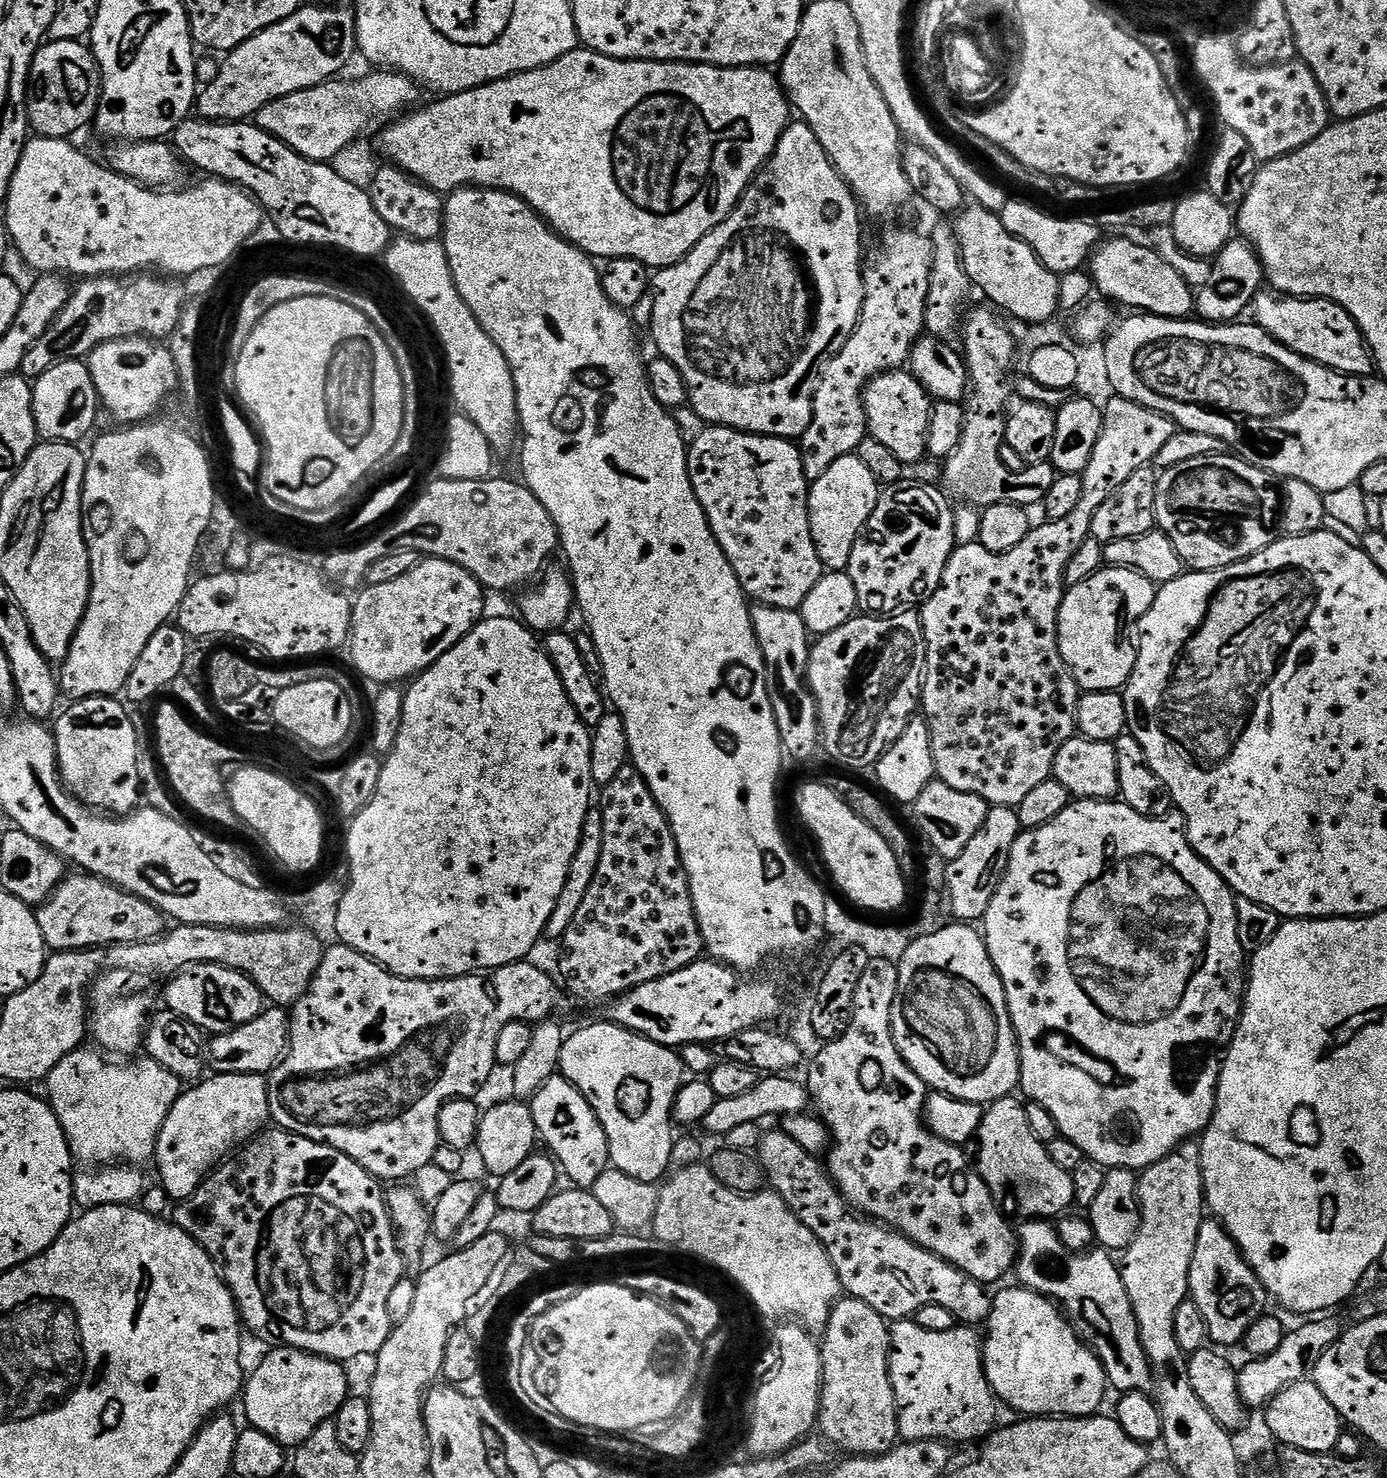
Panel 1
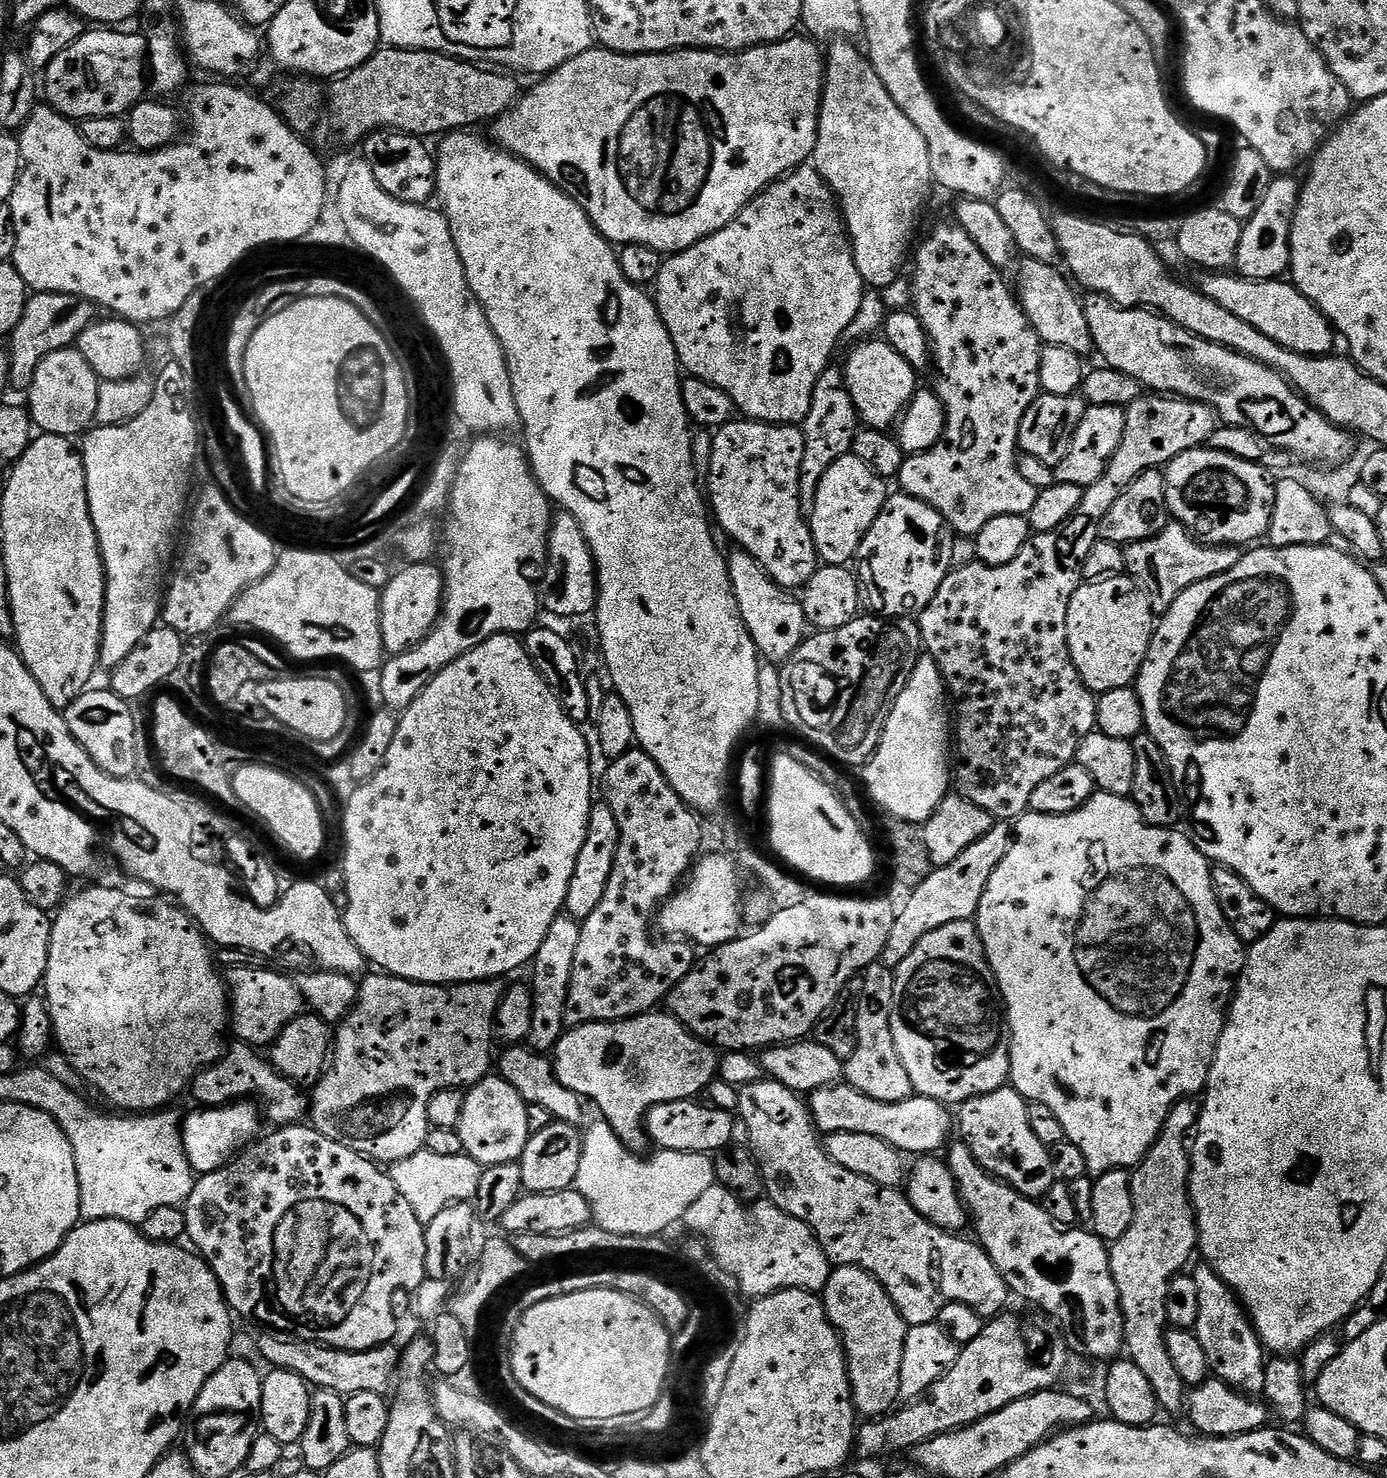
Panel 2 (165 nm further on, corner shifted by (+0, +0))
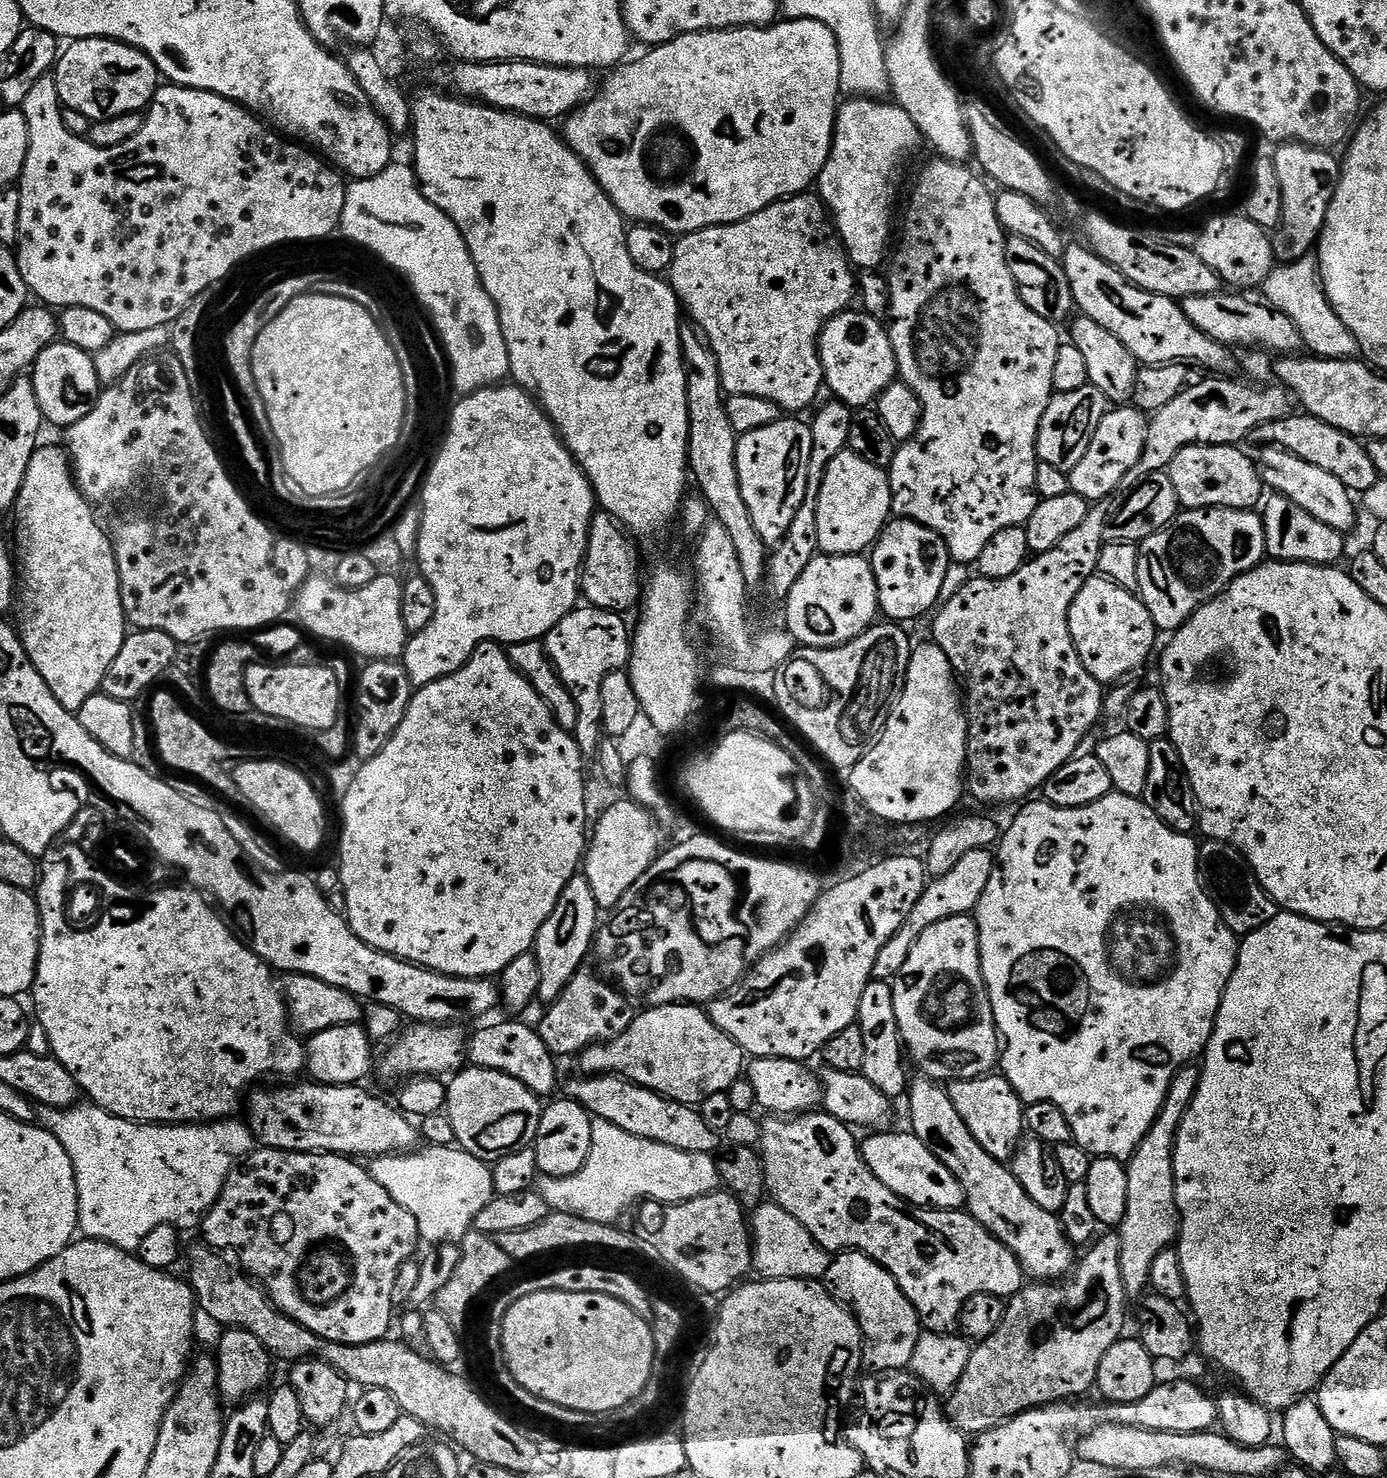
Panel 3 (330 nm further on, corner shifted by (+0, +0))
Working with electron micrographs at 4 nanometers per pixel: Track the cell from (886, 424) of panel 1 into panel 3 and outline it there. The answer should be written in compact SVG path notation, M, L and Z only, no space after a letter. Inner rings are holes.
M845 310L839 312L837 316L831 322L820 331L820 361L822 362L822 370L824 371L824 383L826 385L827 391L832 391L831 395L835 399L841 400L843 404L847 404L849 408L855 410L858 408L866 408L875 405L876 399L882 394L882 390L886 390L886 386L890 386L893 382L898 379L898 373L896 370L896 359L894 358L894 346L890 342L888 337L888 329L885 325L881 323L877 317L868 315L867 312L863 310L857 310L857 312L852 312L853 310Z

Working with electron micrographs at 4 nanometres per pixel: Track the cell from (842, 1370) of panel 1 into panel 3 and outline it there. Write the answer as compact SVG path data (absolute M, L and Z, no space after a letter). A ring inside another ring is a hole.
M841 1252L832 1256L830 1270L822 1277L823 1283L829 1292L840 1301L844 1307L849 1308L855 1316L860 1333L864 1339L862 1360L865 1365L873 1368L873 1373L887 1374L907 1369L914 1358L914 1346L918 1346L918 1338L922 1335L922 1325L916 1307L902 1294L898 1282L878 1262L871 1260L861 1252Z

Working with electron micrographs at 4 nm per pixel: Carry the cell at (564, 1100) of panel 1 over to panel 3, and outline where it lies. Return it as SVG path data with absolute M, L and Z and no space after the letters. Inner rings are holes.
M508 1018L505 1024L492 1024L489 1028L480 1028L466 1044L466 1056L477 1068L489 1068L495 1072L504 1072L510 1078L518 1078L534 1095L548 1098L556 1088L557 1057L542 1042L539 1031L528 1024L519 1024L519 1019Z

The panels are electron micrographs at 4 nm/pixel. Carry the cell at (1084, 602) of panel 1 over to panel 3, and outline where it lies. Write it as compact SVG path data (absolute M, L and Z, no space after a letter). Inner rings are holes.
M1094 575L1078 590L1078 598L1068 611L1068 625L1070 626L1070 638L1078 650L1078 658L1082 658L1082 666L1090 670L1090 674L1101 686L1112 686L1123 676L1136 672L1148 660L1152 647L1156 644L1158 629L1154 618L1150 618L1150 610L1140 601L1136 592L1127 592L1122 586L1118 586L1113 580L1107 580L1105 576Z

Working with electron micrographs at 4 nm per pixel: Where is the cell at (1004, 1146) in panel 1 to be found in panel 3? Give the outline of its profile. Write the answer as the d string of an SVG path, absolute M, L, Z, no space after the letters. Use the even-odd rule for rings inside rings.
M989 1074L980 1076L977 1080L953 1080L947 1085L947 1089L950 1102L954 1102L954 1110L962 1114L966 1130L970 1130L970 1134L978 1138L982 1150L986 1150L986 1154L990 1154L995 1160L1011 1161L1022 1143L1026 1129L1025 1105L1008 1079L1002 1074Z

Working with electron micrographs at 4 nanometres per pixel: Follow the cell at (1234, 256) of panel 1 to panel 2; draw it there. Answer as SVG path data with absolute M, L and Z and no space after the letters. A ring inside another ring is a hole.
M1292 174L1273 179L1262 206L1249 220L1243 221L1238 242L1235 271L1245 280L1279 280L1292 266L1292 217L1300 201L1301 181ZM1284 272L1284 273L1283 273Z

